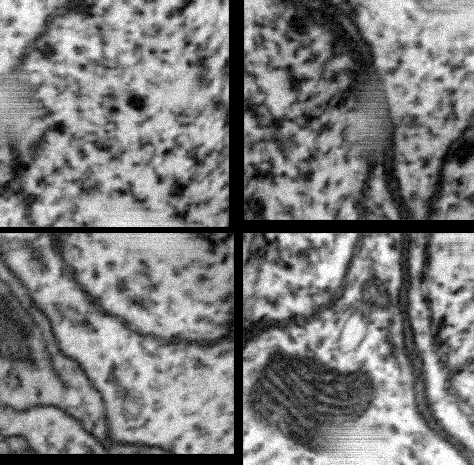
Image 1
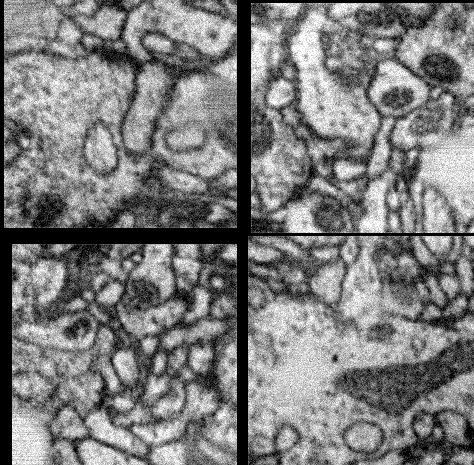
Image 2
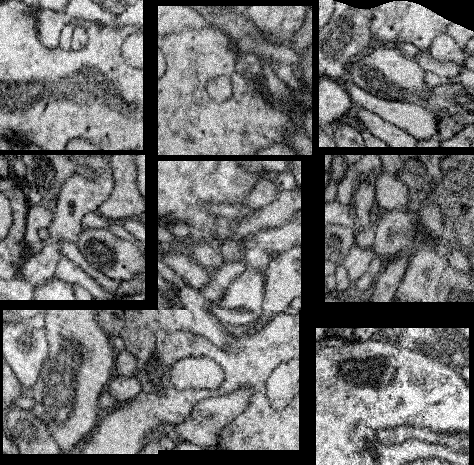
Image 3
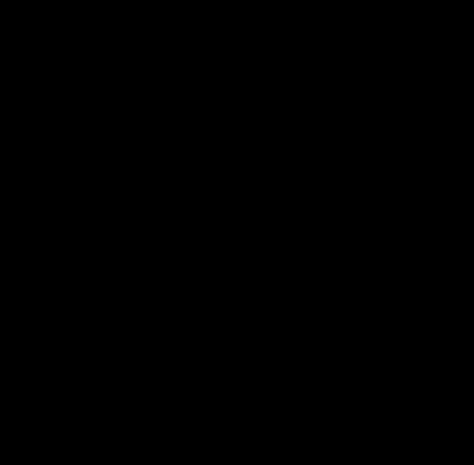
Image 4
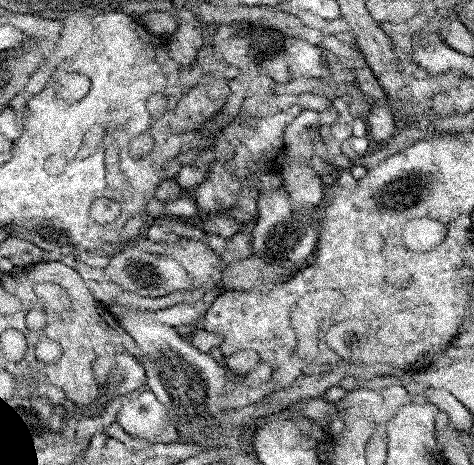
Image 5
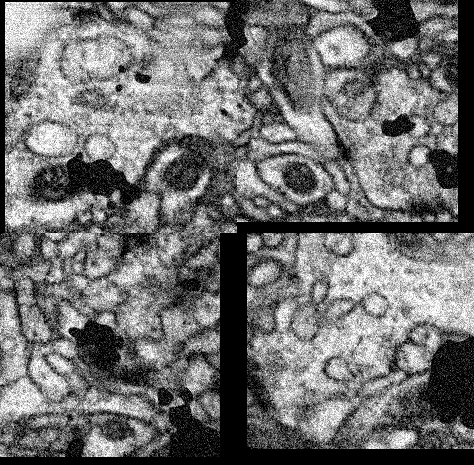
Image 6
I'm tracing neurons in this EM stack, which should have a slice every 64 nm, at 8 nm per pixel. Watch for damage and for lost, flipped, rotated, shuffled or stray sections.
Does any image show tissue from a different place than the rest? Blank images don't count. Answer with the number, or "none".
1

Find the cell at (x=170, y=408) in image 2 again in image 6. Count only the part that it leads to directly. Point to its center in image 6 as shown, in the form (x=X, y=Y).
(x=210, y=341)

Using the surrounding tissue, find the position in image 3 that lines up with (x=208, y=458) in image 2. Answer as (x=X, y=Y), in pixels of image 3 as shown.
(x=296, y=102)

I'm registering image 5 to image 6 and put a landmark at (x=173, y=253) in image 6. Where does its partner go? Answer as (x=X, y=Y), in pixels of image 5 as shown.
(x=236, y=158)

